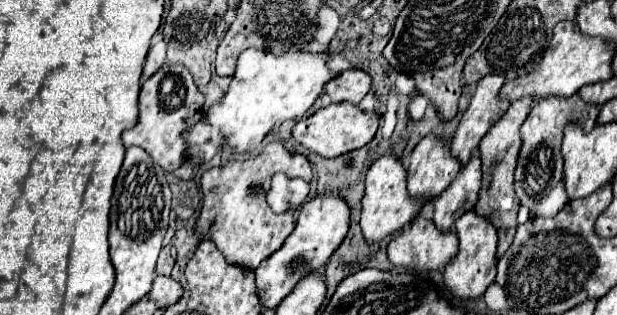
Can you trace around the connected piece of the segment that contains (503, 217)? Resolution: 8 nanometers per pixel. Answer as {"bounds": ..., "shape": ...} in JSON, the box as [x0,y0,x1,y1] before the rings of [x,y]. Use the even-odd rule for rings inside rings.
{"bounds":[476,97,532,259],"shape":[[[522,97],[510,105],[510,109],[490,127],[490,131],[482,137],[480,141],[480,157],[482,157],[482,189],[476,201],[476,213],[490,217],[494,227],[498,229],[498,243],[496,257],[499,259],[508,251],[508,247],[514,241],[516,233],[516,213],[518,213],[518,199],[514,195],[514,169],[518,163],[518,153],[522,147],[522,137],[520,137],[520,127],[526,121],[530,109],[532,109],[532,97]],[[504,197],[512,197],[512,205],[500,205]]]}

